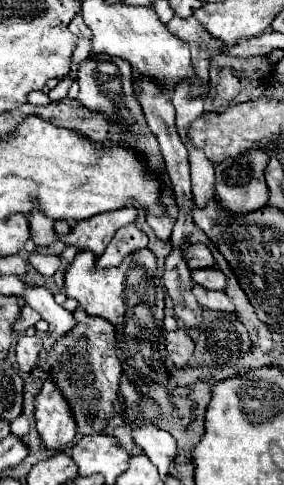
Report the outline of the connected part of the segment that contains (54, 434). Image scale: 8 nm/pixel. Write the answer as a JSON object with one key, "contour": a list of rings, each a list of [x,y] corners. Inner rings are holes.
{"contour":[[[51,378],[43,382],[43,388],[35,398],[35,424],[43,446],[55,452],[63,452],[77,434],[73,414],[69,414],[69,406],[65,406],[65,398],[57,394]]]}

